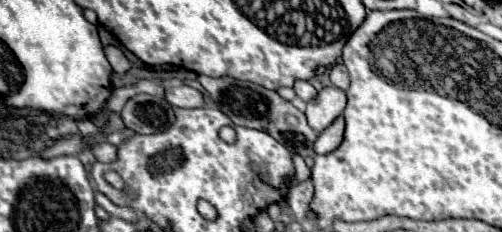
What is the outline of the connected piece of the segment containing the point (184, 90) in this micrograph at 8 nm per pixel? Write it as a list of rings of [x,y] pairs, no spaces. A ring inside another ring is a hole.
[[[186,84],[166,86],[166,100],[176,108],[200,108],[204,106],[204,96],[200,90]]]

